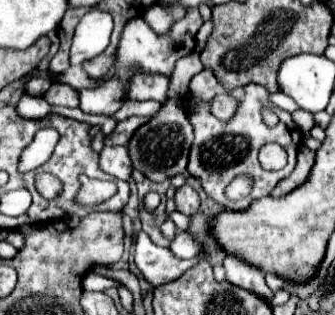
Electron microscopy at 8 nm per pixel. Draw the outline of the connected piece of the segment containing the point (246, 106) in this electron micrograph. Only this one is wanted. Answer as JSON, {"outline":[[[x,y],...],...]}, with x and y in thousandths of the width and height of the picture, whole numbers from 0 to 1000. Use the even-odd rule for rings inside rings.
{"outline":[[[606,219],[594,238],[582,238],[582,244],[570,251],[570,295],[576,295],[582,308],[594,308],[606,333],[594,340],[594,352],[588,352],[582,365],[564,371],[564,384],[570,384],[576,403],[582,403],[582,448],[576,448],[576,460],[570,460],[558,543],[564,543],[576,562],[588,562],[588,568],[600,575],[606,600],[618,606],[618,619],[636,625],[648,644],[660,644],[666,657],[696,663],[696,670],[731,663],[731,657],[743,657],[749,638],[803,619],[803,613],[821,600],[821,587],[827,587],[845,562],[857,562],[857,556],[845,549],[845,537],[839,537],[839,543],[785,543],[785,537],[773,530],[767,486],[773,486],[773,473],[779,473],[791,454],[809,454],[809,448],[833,454],[833,460],[857,479],[857,492],[863,492],[863,517],[857,517],[857,524],[863,524],[863,549],[881,537],[887,479],[893,479],[893,467],[899,467],[899,454],[904,454],[899,410],[881,397],[869,359],[857,359],[857,352],[845,352],[845,346],[833,346],[833,340],[821,340],[821,333],[815,333],[815,346],[821,346],[821,359],[833,365],[833,390],[827,390],[821,403],[797,403],[797,397],[785,390],[785,378],[779,378],[779,340],[809,333],[809,321],[803,321],[803,289],[797,289],[785,270],[743,263],[743,270],[731,270],[731,276],[713,276],[713,283],[696,283],[696,289],[690,289],[690,302],[719,321],[719,340],[713,340],[707,365],[701,365],[690,384],[678,384],[678,390],[666,390],[666,384],[654,384],[654,378],[642,378],[642,371],[630,365],[630,340],[624,340],[624,333],[630,333],[630,314],[636,314],[642,302],[654,302],[654,295],[672,295],[672,283],[654,270],[654,257],[642,251],[642,238],[636,238],[630,219]],[[713,549],[749,549],[749,556],[761,562],[755,606],[749,606],[749,619],[737,625],[737,638],[684,638],[684,632],[672,625],[672,594],[678,594]]]}

